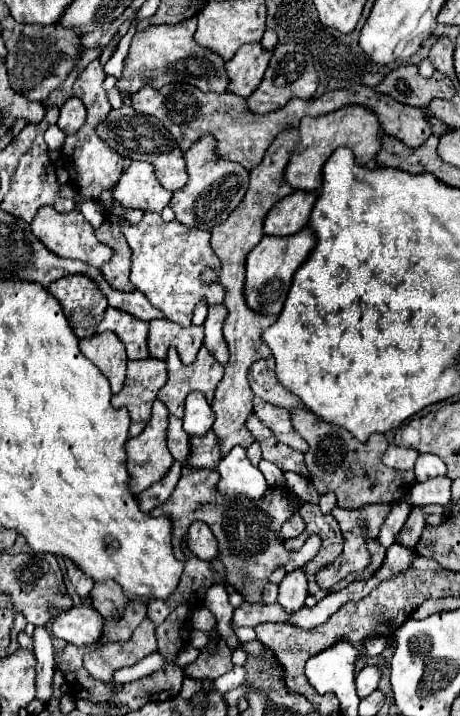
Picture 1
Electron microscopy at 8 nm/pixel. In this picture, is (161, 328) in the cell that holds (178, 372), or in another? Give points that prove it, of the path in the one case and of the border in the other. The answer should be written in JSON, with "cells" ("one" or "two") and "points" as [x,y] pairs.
{"cells":"two","points":[[164,360],[168,350],[171,347],[175,347],[181,361],[185,365],[191,365],[196,361],[199,349],[203,346]]}

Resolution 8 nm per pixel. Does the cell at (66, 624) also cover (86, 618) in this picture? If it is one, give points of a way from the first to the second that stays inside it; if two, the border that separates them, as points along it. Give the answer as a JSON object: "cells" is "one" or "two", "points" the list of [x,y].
{"cells":"one","points":[[74,620]]}

